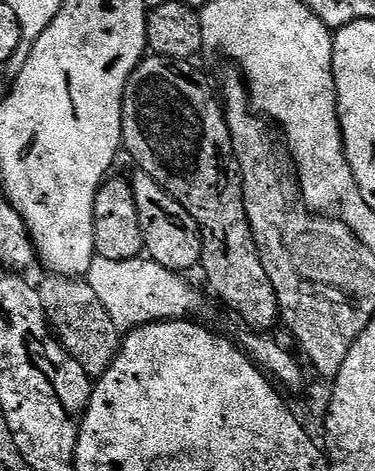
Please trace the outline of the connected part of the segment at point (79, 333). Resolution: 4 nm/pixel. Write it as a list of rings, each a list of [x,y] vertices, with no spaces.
[[[48,273],[43,283],[38,283],[37,289],[41,296],[41,308],[45,312],[47,321],[54,337],[62,342],[63,347],[85,368],[85,372],[92,380],[98,380],[113,364],[119,354],[121,333],[114,326],[114,320],[100,297],[83,278],[66,278],[60,274]]]

